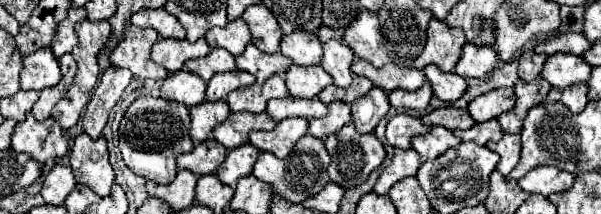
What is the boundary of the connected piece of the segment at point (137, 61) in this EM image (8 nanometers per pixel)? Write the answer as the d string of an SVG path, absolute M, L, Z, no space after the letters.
M135 25L127 27L125 41L119 43L113 53L109 55L111 65L129 69L137 79L165 79L169 73L165 67L151 61L149 53L155 41L159 39L159 33L155 29L141 29Z

